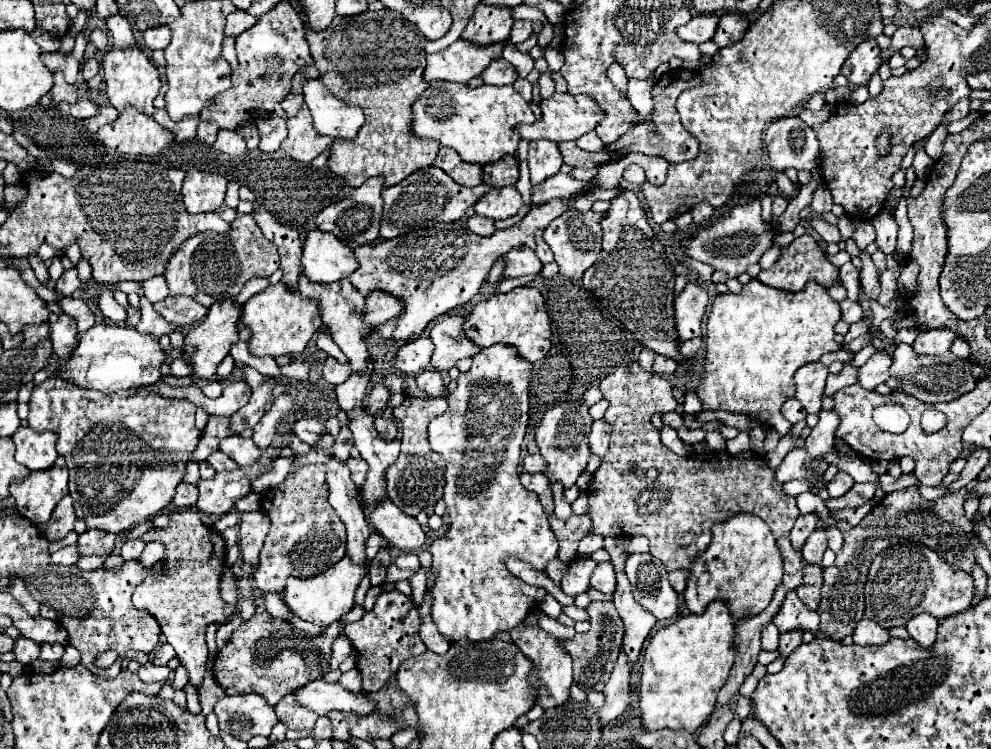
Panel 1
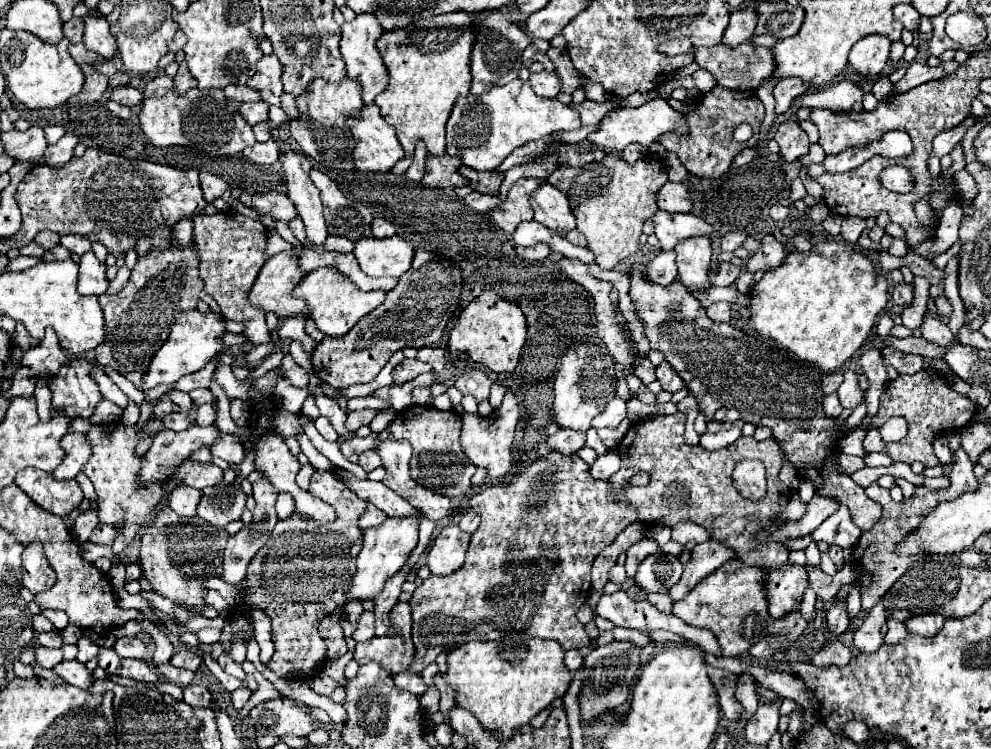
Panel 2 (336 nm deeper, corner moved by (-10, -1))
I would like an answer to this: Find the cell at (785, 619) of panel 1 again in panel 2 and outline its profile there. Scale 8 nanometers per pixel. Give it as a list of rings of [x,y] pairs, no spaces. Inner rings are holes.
[[[785,564],[785,570],[767,570],[767,600],[771,618],[797,612],[803,592],[809,586],[807,572],[799,564]]]

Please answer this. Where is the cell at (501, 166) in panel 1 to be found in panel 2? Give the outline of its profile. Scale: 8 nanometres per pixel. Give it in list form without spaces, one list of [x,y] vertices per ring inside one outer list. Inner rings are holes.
[[[463,166],[461,168],[461,174],[467,176],[469,180],[469,186],[481,194],[491,194],[491,196],[497,196],[499,194],[499,186],[505,178],[503,172],[479,172],[479,170],[473,170],[469,166]]]

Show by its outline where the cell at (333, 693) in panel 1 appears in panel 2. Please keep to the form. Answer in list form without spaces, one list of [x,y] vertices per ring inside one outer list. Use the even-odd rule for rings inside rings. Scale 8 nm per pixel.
[[[405,670],[401,674],[395,674],[393,676],[393,684],[395,684],[395,688],[407,690],[407,692],[411,692],[415,696],[421,696],[427,690],[423,678],[419,674],[415,674],[415,672],[409,672],[409,670]]]

